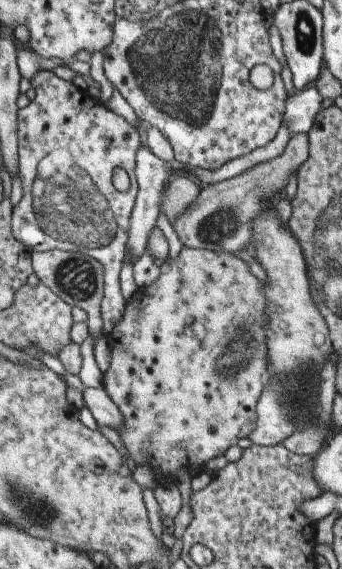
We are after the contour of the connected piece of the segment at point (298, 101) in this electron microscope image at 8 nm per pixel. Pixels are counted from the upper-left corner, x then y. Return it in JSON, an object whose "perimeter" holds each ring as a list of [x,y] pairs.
{"perimeter":[[[287,64],[281,67],[280,75],[287,92],[283,122],[292,136],[298,133],[307,134],[314,125],[314,117],[320,113],[324,98],[314,85],[296,93],[292,72]]]}

